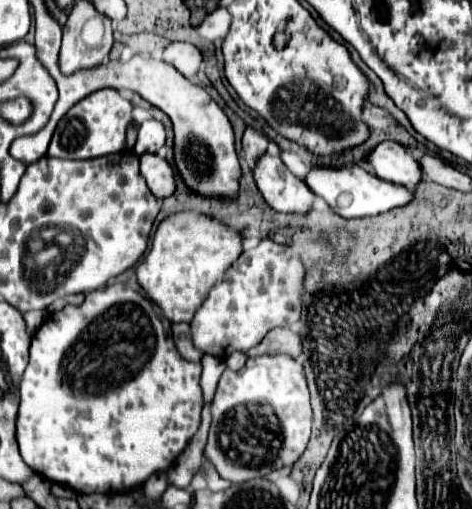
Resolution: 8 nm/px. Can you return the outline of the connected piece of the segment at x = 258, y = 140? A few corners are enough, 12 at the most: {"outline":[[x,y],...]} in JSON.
{"outline":[[247,127],[241,139],[245,161],[253,165],[269,139]]}

